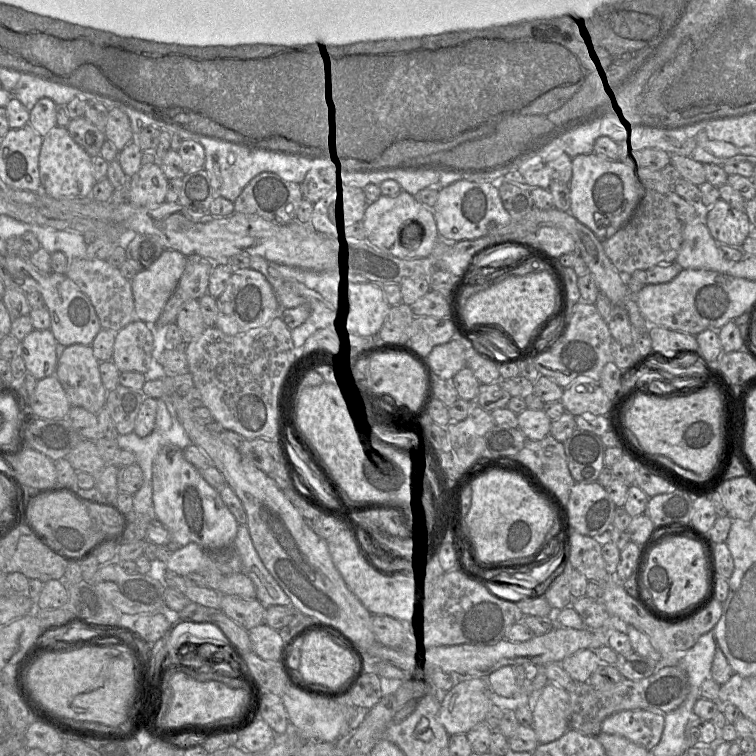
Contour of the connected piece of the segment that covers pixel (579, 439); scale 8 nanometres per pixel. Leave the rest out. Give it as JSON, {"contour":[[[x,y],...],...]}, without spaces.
{"contour":[[[576,429],[564,442],[568,468],[575,483],[596,482],[605,468],[605,447],[591,431]]]}

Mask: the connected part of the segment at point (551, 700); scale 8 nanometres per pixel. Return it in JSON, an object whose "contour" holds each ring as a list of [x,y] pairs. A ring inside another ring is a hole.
{"contour":[[[547,683],[533,694],[533,728],[538,743],[546,744],[560,738],[569,730],[569,692],[553,683]]]}

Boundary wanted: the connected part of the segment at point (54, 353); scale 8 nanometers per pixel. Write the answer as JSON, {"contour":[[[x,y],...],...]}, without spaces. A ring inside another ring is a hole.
{"contour":[[[49,329],[32,330],[21,341],[26,371],[36,380],[54,375],[61,345]]]}

